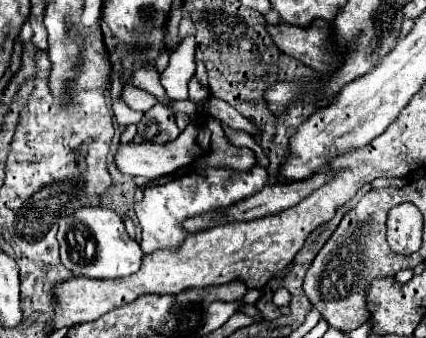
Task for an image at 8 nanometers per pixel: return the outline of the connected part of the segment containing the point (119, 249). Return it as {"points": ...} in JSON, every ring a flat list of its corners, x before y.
{"points":[[81,206,59,222,59,256,67,270,75,276,89,278,121,278,131,276,141,268,141,248,125,232,123,220,107,206]]}

